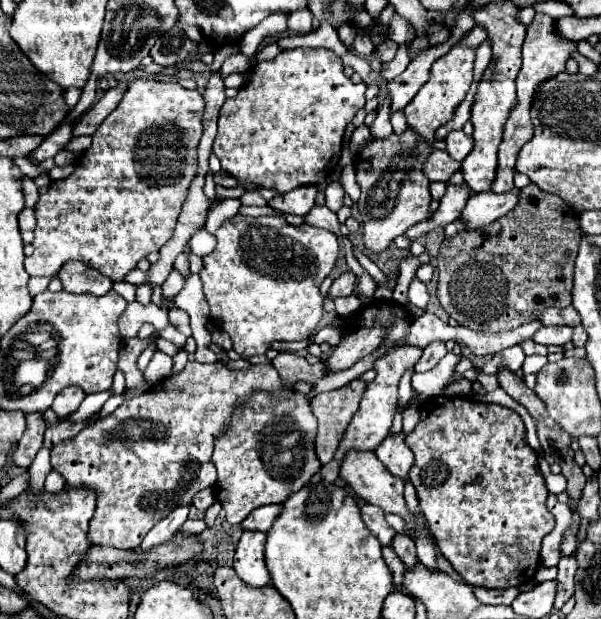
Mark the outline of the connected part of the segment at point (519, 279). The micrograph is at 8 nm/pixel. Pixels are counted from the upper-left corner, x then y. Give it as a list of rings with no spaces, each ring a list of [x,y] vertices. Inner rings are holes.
[[[531,183],[525,189],[521,189],[521,197],[519,197],[517,207],[513,211],[509,211],[505,217],[499,217],[491,225],[485,225],[485,229],[473,229],[473,233],[459,231],[455,237],[449,237],[449,239],[445,239],[441,243],[439,255],[437,255],[437,261],[439,261],[439,291],[437,291],[439,303],[461,325],[465,325],[465,327],[469,327],[473,331],[481,331],[481,333],[511,331],[511,329],[515,329],[519,325],[525,325],[529,321],[535,321],[537,319],[537,313],[541,313],[547,307],[569,307],[571,305],[571,287],[573,287],[573,261],[575,261],[577,251],[579,251],[581,235],[583,233],[581,233],[581,229],[579,229],[579,225],[575,221],[575,211],[565,201],[561,201],[561,197],[557,197],[553,193],[545,193],[535,183]]]

